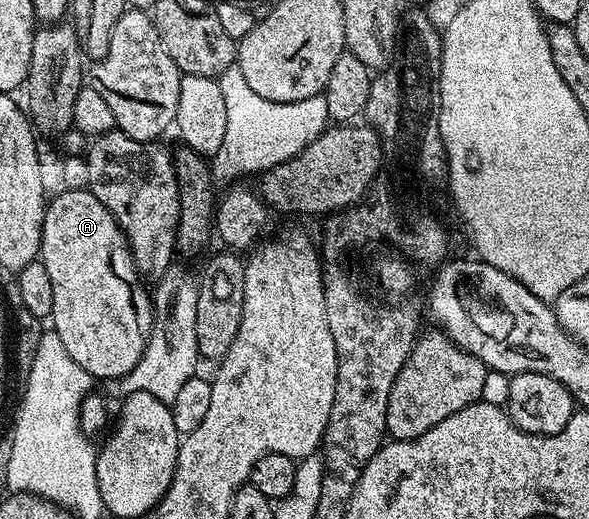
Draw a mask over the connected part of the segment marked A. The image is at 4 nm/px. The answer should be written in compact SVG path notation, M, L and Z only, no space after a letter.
M62 189L59 192L46 205L40 252L40 262L44 269L48 269L48 278L52 280L52 330L64 341L73 361L86 370L94 381L120 381L144 353L144 345L154 324L154 301L148 287L142 284L145 282L134 264L126 235L108 209L104 209L104 205L100 205L88 189Z

